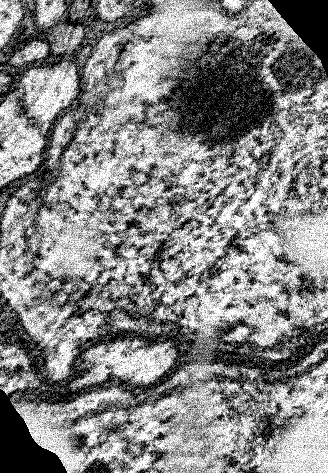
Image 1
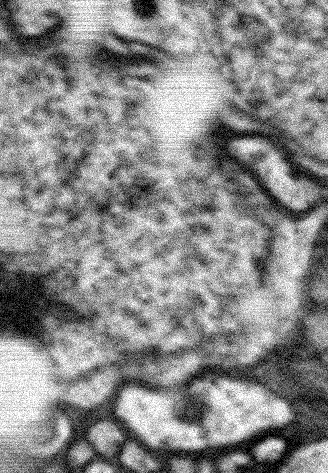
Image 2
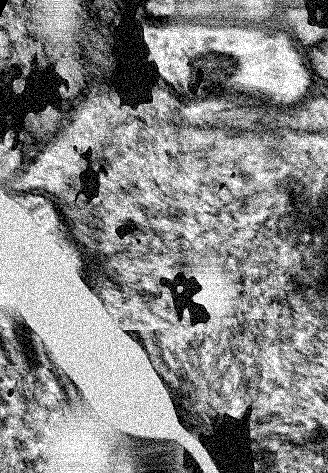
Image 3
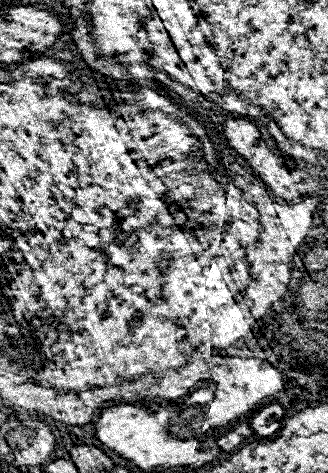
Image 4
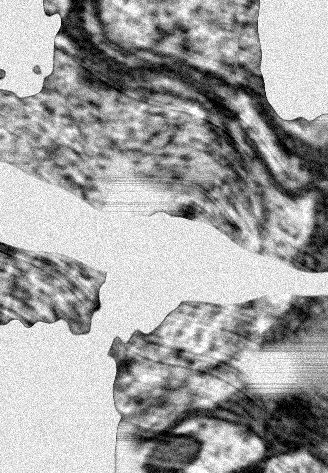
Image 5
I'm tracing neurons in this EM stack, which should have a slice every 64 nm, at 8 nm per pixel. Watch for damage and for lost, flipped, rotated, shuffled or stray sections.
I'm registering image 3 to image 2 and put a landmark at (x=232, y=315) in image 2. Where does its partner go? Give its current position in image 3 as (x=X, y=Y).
(x=145, y=129)

